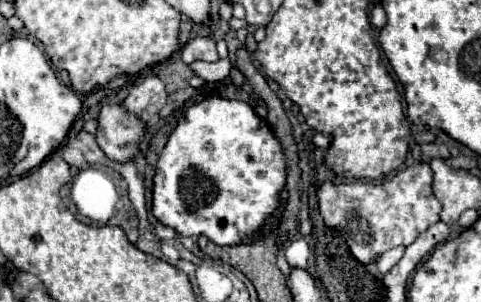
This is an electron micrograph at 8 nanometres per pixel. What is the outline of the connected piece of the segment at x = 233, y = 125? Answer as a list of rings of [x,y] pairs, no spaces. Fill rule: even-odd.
[[[204,99],[188,107],[160,153],[152,215],[178,235],[206,235],[216,245],[236,245],[258,231],[280,207],[284,167],[276,135],[248,103]]]

